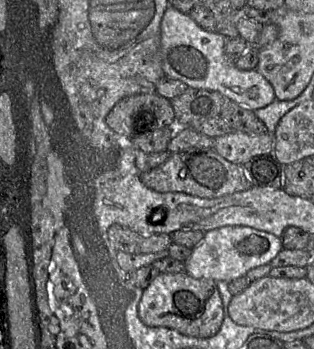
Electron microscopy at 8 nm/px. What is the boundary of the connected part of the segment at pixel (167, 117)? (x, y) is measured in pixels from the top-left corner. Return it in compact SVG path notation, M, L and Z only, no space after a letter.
M157 92L155 93L141 93L134 94L127 97L124 97L119 102L117 102L114 107L111 109L109 114L106 117L106 122L108 126L117 134L127 137L133 137L134 124L141 115L146 115L146 118L151 119L145 123L141 123L138 127L143 127L147 130L148 127L151 129L159 129L163 127L176 127L176 117L174 109L171 105L171 101Z

